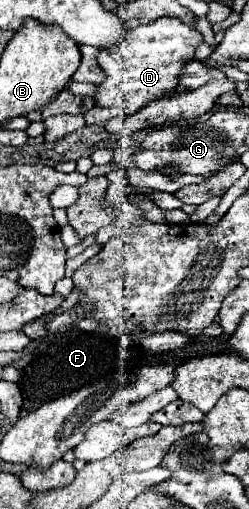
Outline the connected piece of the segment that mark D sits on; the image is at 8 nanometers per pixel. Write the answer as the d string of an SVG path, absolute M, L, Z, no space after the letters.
M158 18L150 24L138 26L126 32L122 48L102 48L98 64L106 74L106 80L98 84L92 96L98 106L116 106L122 114L134 114L152 100L162 98L166 92L178 90L180 70L194 58L196 46L202 34L194 26L186 26L178 18Z

